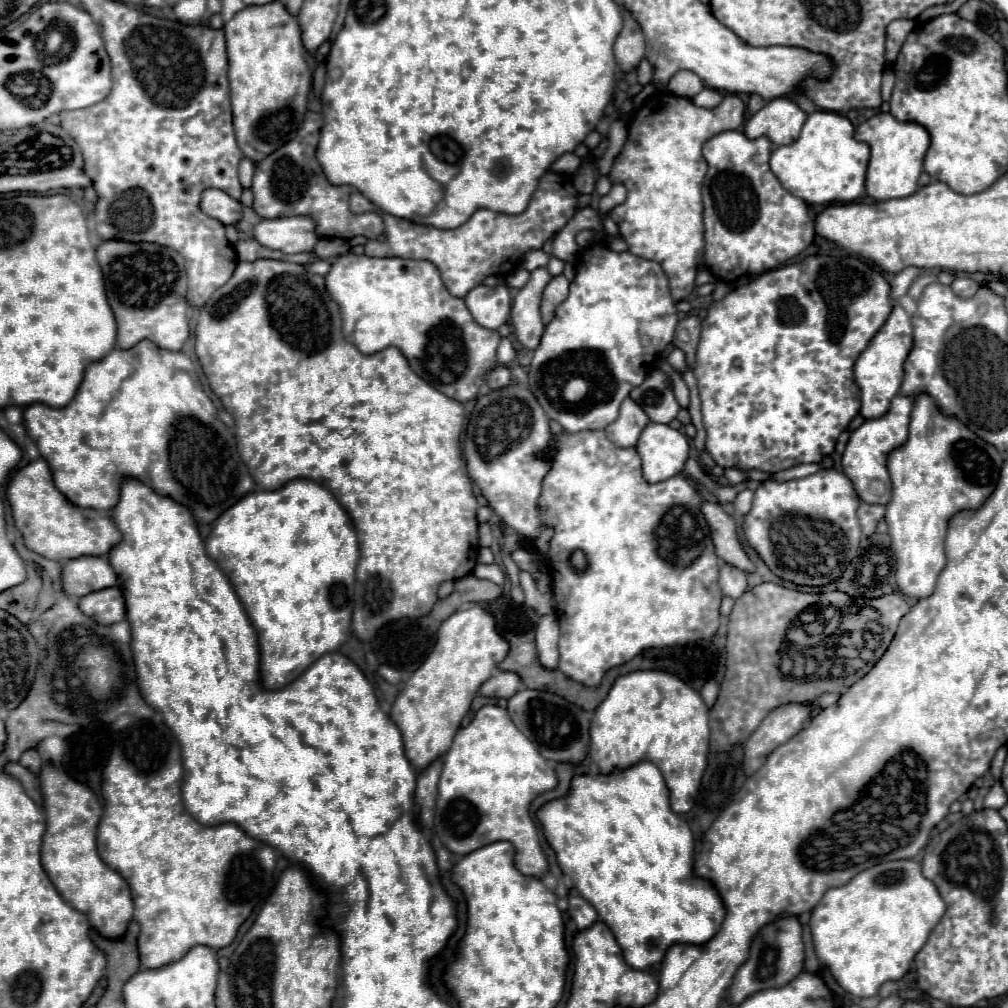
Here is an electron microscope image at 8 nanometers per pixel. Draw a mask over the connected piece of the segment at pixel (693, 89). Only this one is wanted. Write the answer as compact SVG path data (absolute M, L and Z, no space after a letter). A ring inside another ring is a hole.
M682 70L682 72L676 72L676 74L670 78L670 82L668 82L666 88L668 88L672 94L676 94L676 96L694 98L694 96L704 88L704 84L702 84L702 80L700 80L694 72Z

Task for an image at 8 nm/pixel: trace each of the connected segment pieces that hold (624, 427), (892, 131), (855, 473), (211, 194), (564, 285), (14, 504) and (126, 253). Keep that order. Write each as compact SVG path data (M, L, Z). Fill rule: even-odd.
M626 398L622 402L618 418L612 424L608 424L604 432L614 446L632 448L636 446L636 440L646 424L650 424L650 418L646 416L646 412L642 412L642 408L634 404L632 398Z
M880 112L856 128L854 138L870 146L870 162L866 170L866 194L874 200L904 198L918 190L924 154L930 146L930 136L924 126L914 122L898 122L892 114Z
M898 394L892 400L890 410L882 418L866 420L860 428L856 428L850 434L850 440L842 454L842 470L852 480L854 490L858 492L858 498L862 502L882 504L882 506L886 506L890 502L892 488L890 488L890 476L886 474L886 460L888 460L888 452L898 448L908 438L910 412L912 412L912 398ZM886 492L888 492L888 496L886 496Z
M208 188L206 192L202 192L202 200L200 200L200 208L202 212L206 212L210 218L226 224L236 224L242 218L242 204L234 198L230 198L226 192L216 190L216 188Z
M560 274L560 276L552 276L552 280L548 282L548 286L544 288L542 294L542 304L540 304L540 312L542 312L542 322L548 324L554 318L554 310L558 304L562 304L568 296L568 280Z
M38 458L24 468L20 468L8 488L6 498L12 508L14 526L22 532L28 550L50 558L50 560L70 560L78 556L106 556L112 546L122 540L122 534L114 526L110 514L106 512L104 526L96 520L96 510L80 508L64 498L64 494L54 486L44 458Z
M104 240L96 248L96 258L104 274L106 296L118 324L116 344L126 350L146 338L160 348L180 350L190 336L186 318L188 284L182 256L160 244Z

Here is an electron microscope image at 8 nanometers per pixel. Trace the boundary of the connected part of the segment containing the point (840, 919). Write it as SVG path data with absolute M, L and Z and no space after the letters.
M914 860L880 862L862 870L848 884L830 888L810 914L810 932L816 956L828 966L836 982L856 998L870 998L888 980L900 980L912 966L912 958L926 944L932 928L946 910L936 886L922 876L922 868Z

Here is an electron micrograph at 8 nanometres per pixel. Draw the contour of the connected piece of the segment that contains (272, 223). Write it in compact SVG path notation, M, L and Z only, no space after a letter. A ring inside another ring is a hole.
M288 216L278 220L262 220L254 228L254 238L272 250L284 254L314 252L318 244L318 234L314 232L314 220L310 216Z

